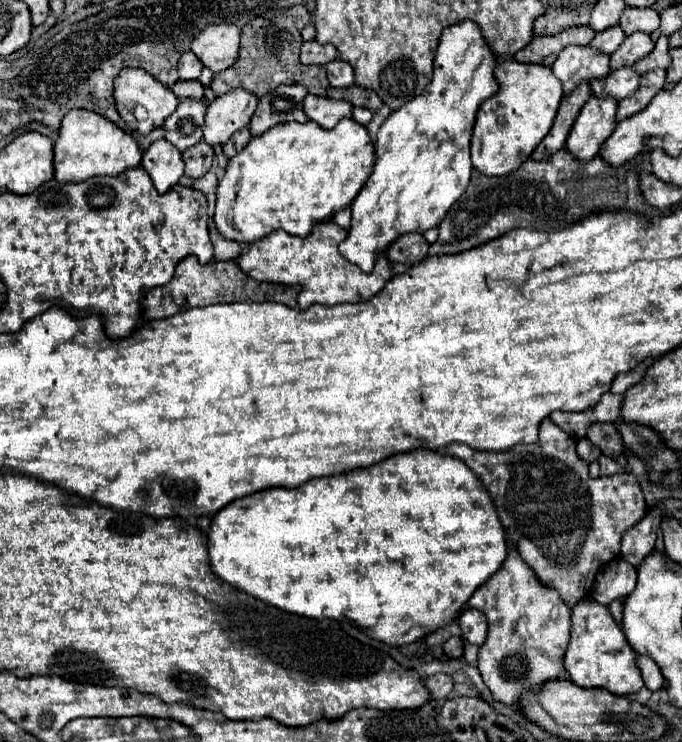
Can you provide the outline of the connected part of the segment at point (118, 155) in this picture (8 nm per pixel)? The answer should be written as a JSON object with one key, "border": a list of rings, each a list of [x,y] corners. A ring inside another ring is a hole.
{"border":[[[90,110],[68,112],[60,126],[60,136],[54,142],[54,178],[60,182],[84,182],[94,176],[118,176],[126,168],[138,166],[142,150],[128,132],[114,126]]]}

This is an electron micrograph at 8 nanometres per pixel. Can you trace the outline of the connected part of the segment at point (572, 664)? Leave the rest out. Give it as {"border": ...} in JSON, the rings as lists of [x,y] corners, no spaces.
{"border":[[[592,598],[580,600],[572,610],[570,646],[564,658],[570,680],[582,688],[604,688],[618,696],[628,696],[644,686],[644,680],[636,668],[636,656],[630,648],[624,632],[614,622],[610,610]]]}

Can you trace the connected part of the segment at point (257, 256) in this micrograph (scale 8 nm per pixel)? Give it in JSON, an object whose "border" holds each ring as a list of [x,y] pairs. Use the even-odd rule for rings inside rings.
{"border":[[[332,220],[316,224],[314,232],[306,238],[276,230],[270,236],[248,244],[248,250],[236,262],[242,268],[242,272],[246,276],[252,276],[254,280],[274,282],[274,284],[284,284],[284,286],[290,286],[292,282],[300,284],[302,286],[300,296],[298,296],[300,310],[306,310],[308,306],[316,302],[324,306],[334,306],[342,302],[360,302],[360,300],[372,298],[392,278],[390,262],[386,260],[386,256],[378,256],[376,266],[370,274],[360,272],[356,264],[348,262],[338,252],[338,244],[344,238],[346,238],[346,230],[340,228]]]}

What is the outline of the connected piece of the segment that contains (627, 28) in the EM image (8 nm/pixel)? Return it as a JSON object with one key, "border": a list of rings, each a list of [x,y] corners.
{"border":[[[628,6],[620,16],[620,28],[626,34],[634,34],[634,32],[652,34],[654,30],[658,30],[658,26],[660,26],[660,16],[652,8],[630,8]]]}

